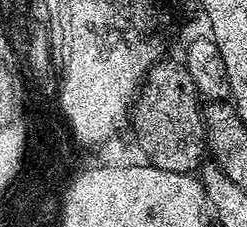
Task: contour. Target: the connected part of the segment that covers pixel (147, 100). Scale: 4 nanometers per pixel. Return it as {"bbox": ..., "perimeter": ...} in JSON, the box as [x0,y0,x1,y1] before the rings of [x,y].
{"bbox":[136,59,208,173],"perimeter":[[[159,59],[157,64],[150,68],[152,78],[146,78],[150,90],[142,94],[142,120],[150,120],[150,136],[142,136],[136,141],[136,148],[143,152],[145,163],[160,170],[173,172],[197,173],[208,156],[206,142],[206,117],[204,104],[200,99],[196,86],[192,82],[192,74],[188,74],[185,63],[174,60]]]}

